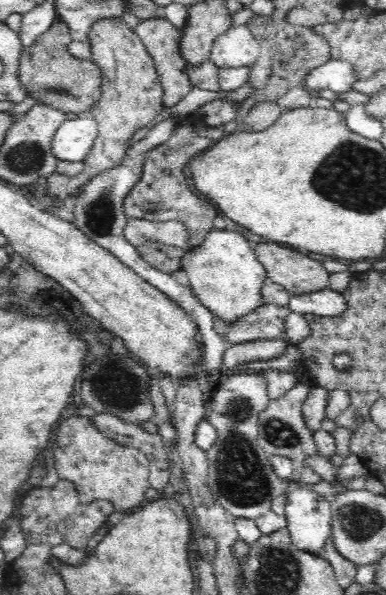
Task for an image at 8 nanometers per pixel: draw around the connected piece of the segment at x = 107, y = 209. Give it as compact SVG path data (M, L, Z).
M178 116L168 117L149 130L145 137L137 143L131 143L131 146L126 150L125 156L120 160L120 163L114 164L112 167L107 167L99 174L92 176L83 183L76 192L71 203L74 214L74 223L77 228L81 229L91 240L106 248L113 256L116 256L125 266L134 270L138 276L141 276L145 281L149 282L153 287L163 292L167 298L180 305L180 308L191 315L192 319L196 321L196 328L201 330L200 336L203 340L203 356L204 359L204 378L203 387L206 396L209 397L211 393L218 387L219 383L224 380L225 371L221 366L221 359L223 358L225 350L232 346L223 342L220 335L215 331L213 325L213 313L209 311L198 300L196 295L192 292L190 286L179 285L178 282L170 278L170 274L161 272L153 268L147 261L145 261L139 254L136 246L127 242L125 238L125 226L129 216L124 211L124 200L131 189L141 180L143 176L143 166L147 160L147 154L153 150L157 145L165 142L171 132L177 127Z

